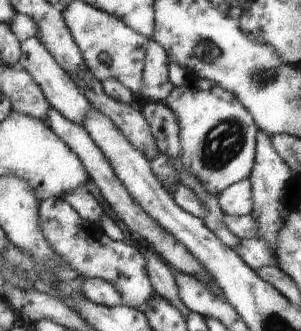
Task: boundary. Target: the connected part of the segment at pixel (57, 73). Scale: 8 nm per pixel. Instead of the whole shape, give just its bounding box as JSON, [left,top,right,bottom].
[18,37,92,125]

